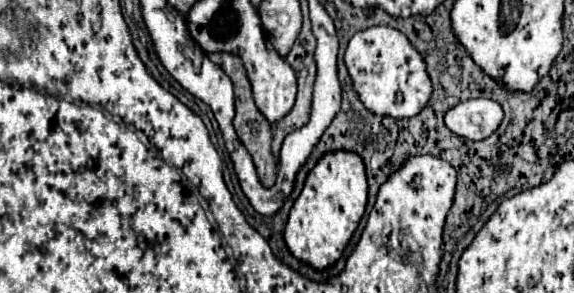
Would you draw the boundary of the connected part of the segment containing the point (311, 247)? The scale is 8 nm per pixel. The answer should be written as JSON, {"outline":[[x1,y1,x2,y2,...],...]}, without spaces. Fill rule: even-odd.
{"outline":[[336,151,324,155,318,165,306,177,304,189,296,199,286,229,284,241,288,251,302,263,316,271,332,267,344,253,348,241,352,239,366,207,368,183,364,173,364,163,356,153]]}

